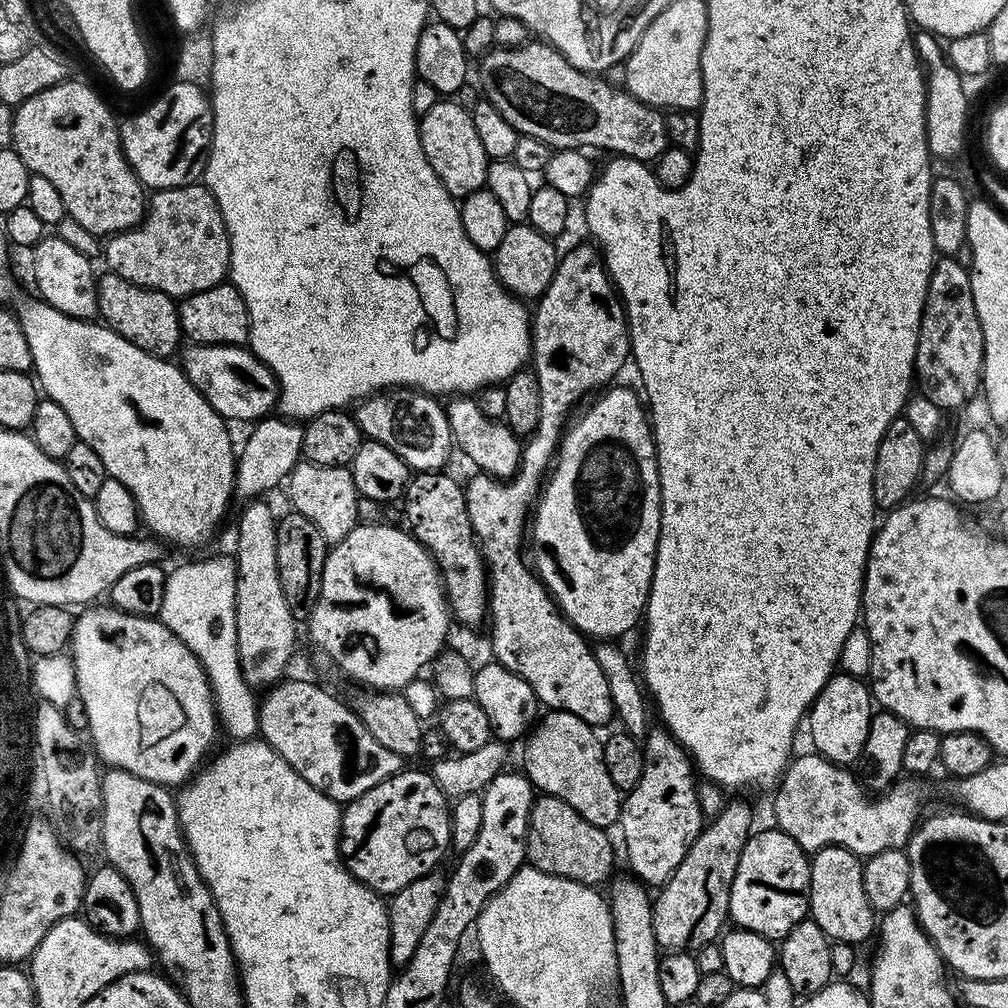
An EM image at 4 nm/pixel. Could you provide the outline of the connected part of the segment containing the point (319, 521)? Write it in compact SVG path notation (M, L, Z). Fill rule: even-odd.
M305 460L297 461L289 472L287 488L291 509L306 517L315 526L325 543L333 544L340 541L359 521L360 497L354 486L351 469L345 465L322 467Z

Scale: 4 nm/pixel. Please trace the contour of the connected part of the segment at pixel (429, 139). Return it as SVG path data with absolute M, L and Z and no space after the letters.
M438 100L436 104L419 119L419 141L422 142L422 150L423 153L426 154L427 161L430 162L431 169L438 174L438 178L447 192L454 198L463 198L485 187L490 161L475 131L471 111L466 106L464 108L456 102L458 101Z

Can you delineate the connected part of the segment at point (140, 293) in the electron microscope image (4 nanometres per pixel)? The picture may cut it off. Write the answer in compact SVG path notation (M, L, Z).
M105 271L103 275L101 280L99 277L95 281L95 311L99 319L107 328L124 336L126 342L134 342L134 346L161 358L171 357L171 352L175 353L181 347L180 340L182 341L177 301L158 290L138 286L113 272Z

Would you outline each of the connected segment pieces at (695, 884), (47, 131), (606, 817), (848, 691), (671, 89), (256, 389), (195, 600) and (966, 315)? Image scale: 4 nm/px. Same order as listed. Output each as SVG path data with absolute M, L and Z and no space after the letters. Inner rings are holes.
M725 803L720 811L701 827L686 858L682 858L682 862L676 867L674 874L657 891L660 892L657 896L655 893L652 900L652 930L657 949L663 950L665 953L685 951L695 932L696 944L700 946L715 941L721 935L722 929L725 927L725 925L723 926L724 920L726 924L728 916L728 881L736 869L740 851L744 849L744 843L748 841L753 828L751 810L744 804L728 803Z
M66 78L60 84L50 86L15 105L10 146L18 154L18 158L22 158L31 175L47 178L53 184L62 196L67 219L72 219L82 231L107 238L135 228L143 220L146 189L124 157L118 120L112 117L103 98L90 85Z
M549 709L545 711L533 730L527 737L527 744L522 756L523 773L528 777L533 789L543 795L556 797L568 806L574 808L578 815L590 824L603 829L609 829L610 824L615 825L619 821L622 794L610 779L606 771L605 763L602 762L603 743L594 734L595 729L584 719L569 711Z
M833 674L806 713L808 736L816 747L813 749L832 764L852 766L855 760L857 763L864 755L866 734L873 715L874 701L869 685L855 676Z
M679 6L670 7L658 14L658 18L650 22L646 43L623 61L623 87L636 100L657 110L699 109L700 101L704 99L700 55L704 49L705 31L706 20L703 15L684 16Z
M192 342L187 346L188 349L185 347L179 353L179 363L185 378L198 389L207 407L209 404L218 415L225 416L228 420L248 420L247 422L255 422L273 411L278 402L276 380L251 350L235 344Z
M196 560L193 564L180 564L164 578L164 592L158 605L159 619L194 654L204 668L204 677L212 692L212 702L218 724L232 735L233 741L251 740L258 732L258 702L252 698L253 689L244 681L240 659L236 656L238 621L236 619L236 565L228 560Z
M940 258L928 275L924 309L916 343L914 384L919 395L925 396L941 410L956 408L968 396L968 391L980 387L982 341L974 314L968 270L956 258Z

